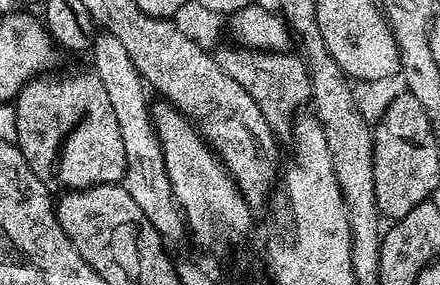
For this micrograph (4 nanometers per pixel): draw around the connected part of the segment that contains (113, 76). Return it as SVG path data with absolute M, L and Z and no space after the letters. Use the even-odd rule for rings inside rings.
M100 31L89 49L90 56L95 63L95 76L101 78L101 86L105 86L105 94L109 94L109 106L113 106L117 127L121 130L121 143L125 146L125 174L121 183L126 188L129 198L133 198L133 202L141 206L141 214L145 214L145 218L153 222L160 236L168 241L179 240L185 236L183 209L175 201L173 186L165 170L163 151L159 146L155 128L151 125L145 81L133 66L125 46L121 46L121 42L113 38L113 34Z

